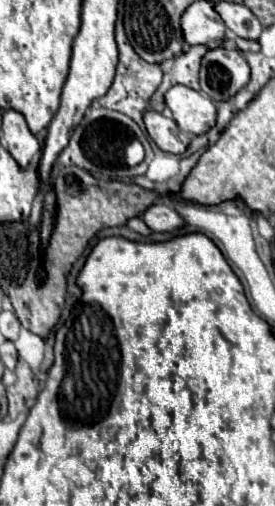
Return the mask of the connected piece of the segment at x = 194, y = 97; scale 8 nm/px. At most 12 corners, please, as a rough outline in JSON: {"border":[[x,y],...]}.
{"border":[[173,86],[165,100],[179,130],[207,134],[217,108],[203,92]]}

